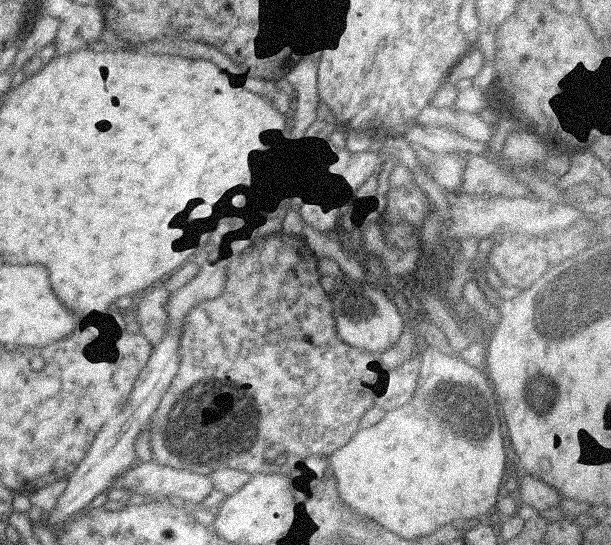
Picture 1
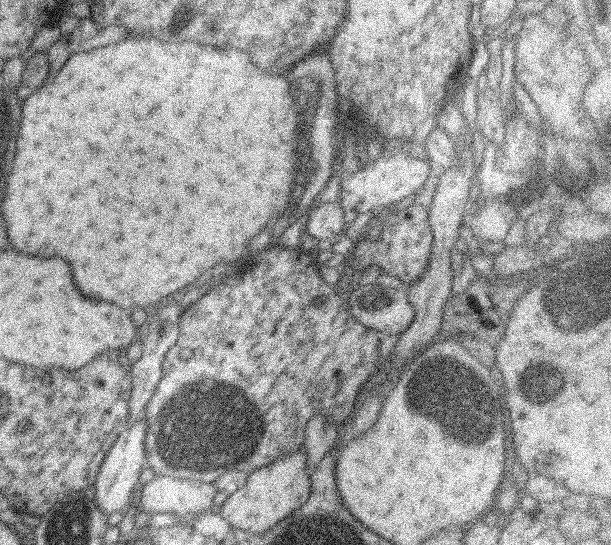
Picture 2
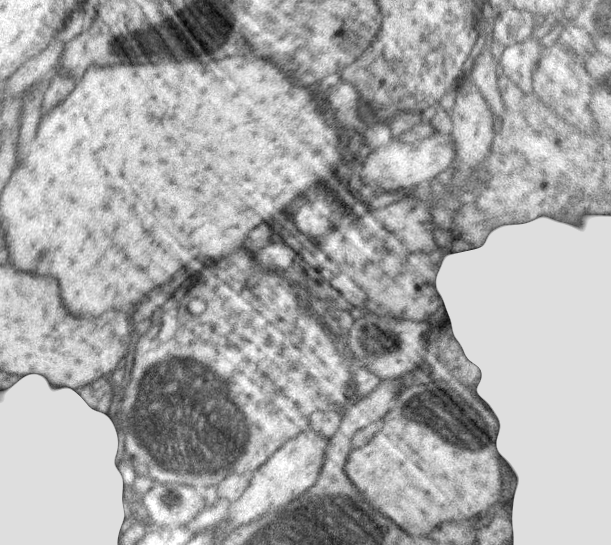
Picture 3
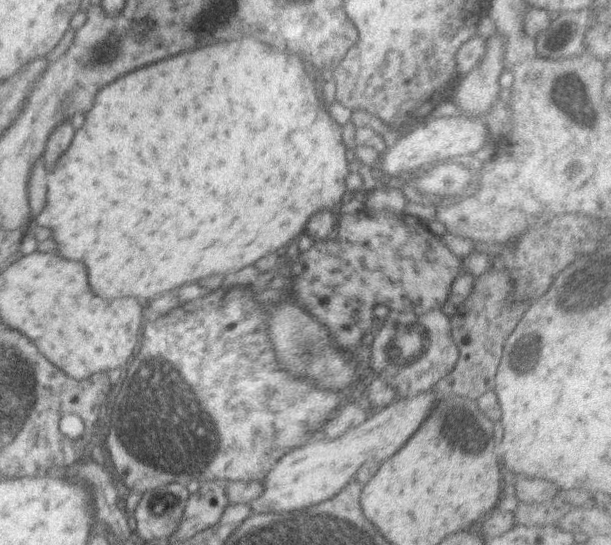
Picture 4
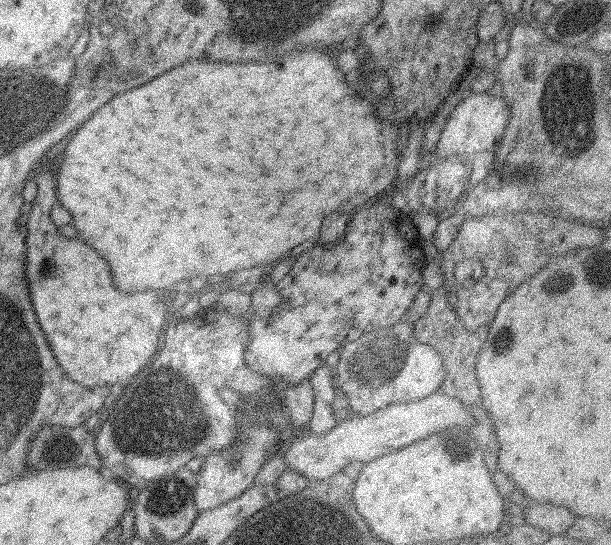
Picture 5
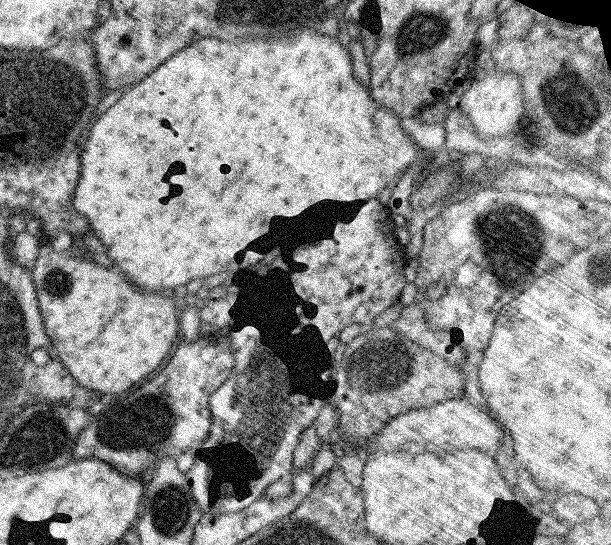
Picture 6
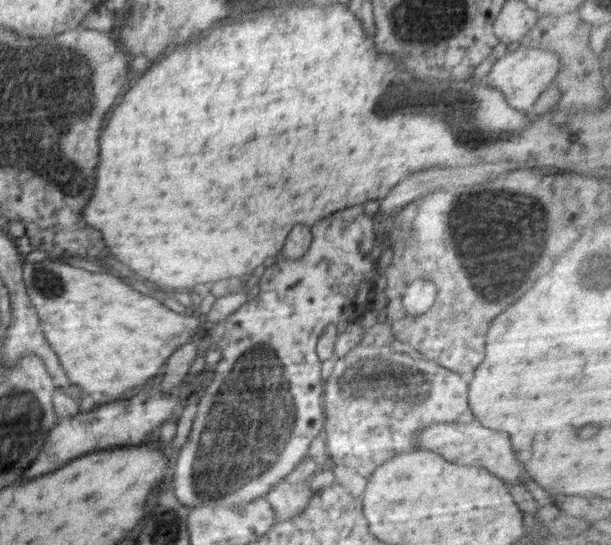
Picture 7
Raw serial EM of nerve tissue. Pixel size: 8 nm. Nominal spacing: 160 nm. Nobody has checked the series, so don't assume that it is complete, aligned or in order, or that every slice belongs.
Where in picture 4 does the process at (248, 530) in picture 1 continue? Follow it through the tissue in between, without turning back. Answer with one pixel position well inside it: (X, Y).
(306, 476)

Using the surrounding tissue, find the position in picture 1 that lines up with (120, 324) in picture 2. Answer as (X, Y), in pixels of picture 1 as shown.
(121, 312)

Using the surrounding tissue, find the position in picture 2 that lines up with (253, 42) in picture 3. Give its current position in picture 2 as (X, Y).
(248, 22)

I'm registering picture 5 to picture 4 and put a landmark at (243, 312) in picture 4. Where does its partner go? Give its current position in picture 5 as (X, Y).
(252, 309)

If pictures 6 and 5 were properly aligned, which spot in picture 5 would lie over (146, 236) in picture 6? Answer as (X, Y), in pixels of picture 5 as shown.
(145, 232)

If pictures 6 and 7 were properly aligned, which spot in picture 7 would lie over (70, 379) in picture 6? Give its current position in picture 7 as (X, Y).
(54, 369)

